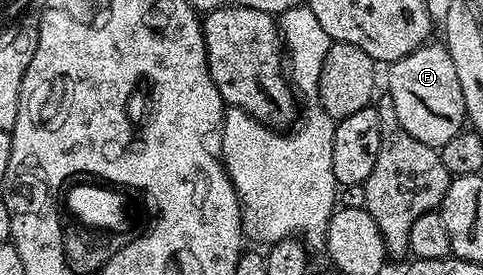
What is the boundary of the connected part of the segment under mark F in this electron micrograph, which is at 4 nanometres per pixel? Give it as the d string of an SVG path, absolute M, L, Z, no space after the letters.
M432 40L419 46L410 52L410 56L402 56L402 60L391 63L387 70L387 97L394 100L394 112L398 112L402 128L406 128L414 140L439 148L446 144L446 140L454 140L459 130L465 129L462 87L458 84L454 63L450 61L450 52L446 52L443 41Z

